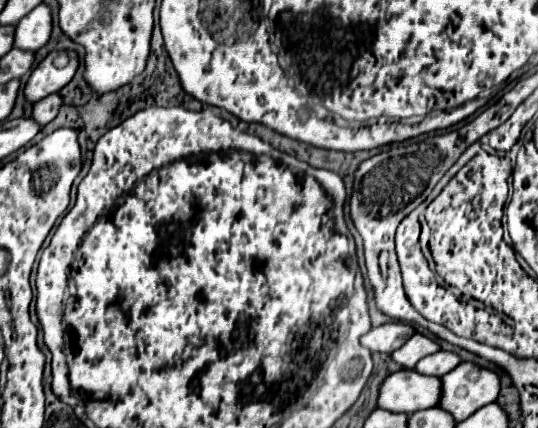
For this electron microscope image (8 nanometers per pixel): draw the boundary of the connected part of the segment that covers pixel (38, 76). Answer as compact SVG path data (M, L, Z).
M50 52L30 74L26 88L24 88L24 96L30 102L38 102L54 92L58 92L62 86L66 86L76 68L78 68L78 56L76 52L68 52L68 64L66 66L56 66L54 60L58 58L60 52Z

